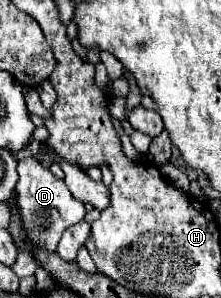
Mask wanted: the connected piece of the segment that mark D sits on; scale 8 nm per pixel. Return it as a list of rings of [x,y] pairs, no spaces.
[[[29,157],[25,161],[19,161],[17,171],[19,171],[17,209],[19,209],[19,215],[23,219],[25,235],[29,237],[29,241],[31,241],[33,247],[43,247],[43,249],[55,251],[63,229],[67,229],[67,227],[83,221],[83,217],[85,217],[85,205],[81,201],[77,201],[69,193],[67,185],[61,179],[57,179],[47,167],[39,165],[37,159]]]

